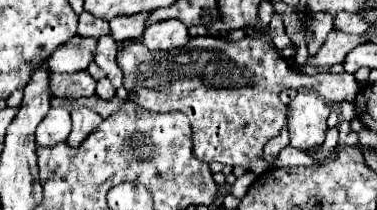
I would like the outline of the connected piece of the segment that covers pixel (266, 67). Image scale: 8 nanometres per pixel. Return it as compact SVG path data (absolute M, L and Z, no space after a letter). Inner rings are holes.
M191 37L181 49L157 53L149 53L143 45L127 45L117 53L117 63L123 71L123 87L135 105L153 113L185 113L193 131L193 155L205 163L219 161L231 167L247 167L253 157L263 153L263 145L287 125L287 105L281 103L279 93L289 85L313 87L329 103L345 101L359 91L353 73L299 73L271 43L255 37L237 43Z

